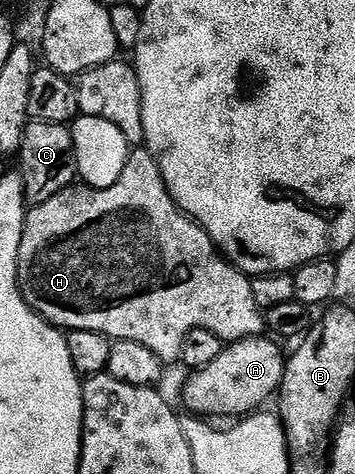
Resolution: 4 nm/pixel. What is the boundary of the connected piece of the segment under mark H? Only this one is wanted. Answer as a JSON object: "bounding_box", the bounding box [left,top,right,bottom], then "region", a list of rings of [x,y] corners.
{"bounding_box":[18,149,267,365],"region":[[[145,149],[131,150],[116,185],[108,185],[108,189],[103,191],[97,191],[95,187],[85,185],[71,185],[65,187],[56,197],[48,197],[48,201],[35,203],[27,210],[24,237],[20,241],[18,284],[23,297],[26,298],[26,304],[37,315],[53,323],[55,327],[66,331],[92,329],[96,333],[106,335],[111,341],[119,339],[140,341],[140,345],[152,349],[152,353],[156,353],[156,357],[160,357],[166,365],[179,362],[180,345],[184,345],[184,337],[188,337],[192,329],[208,329],[221,337],[223,341],[253,339],[267,330],[266,316],[263,308],[258,307],[252,297],[252,285],[246,272],[238,270],[229,259],[223,256],[199,223],[195,223],[190,216],[178,210],[176,201],[170,196],[170,190],[166,188],[166,183],[162,180],[162,174],[157,161],[154,160],[153,153]]]}

